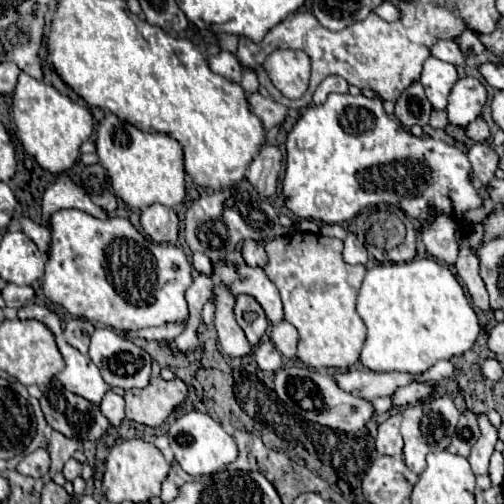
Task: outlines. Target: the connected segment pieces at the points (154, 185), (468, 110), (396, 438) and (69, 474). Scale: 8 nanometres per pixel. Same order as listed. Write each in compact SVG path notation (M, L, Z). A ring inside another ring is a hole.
M108 112L96 130L96 154L100 164L108 170L116 196L134 210L142 210L152 204L174 208L186 196L182 146L168 134L146 134Z
M460 78L448 98L448 120L454 126L462 126L466 128L470 122L474 122L480 112L482 106L486 104L486 88L480 80L476 78Z
M392 412L392 416L378 426L376 450L380 454L388 454L388 456L394 456L394 458L402 458L400 422L402 422L402 414L400 412Z
M70 458L70 460L64 464L64 478L66 478L66 480L74 480L74 478L78 478L80 472L82 472L82 464L80 464L78 460Z

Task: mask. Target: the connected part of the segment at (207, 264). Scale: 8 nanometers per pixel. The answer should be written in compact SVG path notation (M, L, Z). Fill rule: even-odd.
M194 252L192 254L192 266L200 272L200 274L206 274L206 276L212 276L212 262L210 262L210 258L206 256L206 254L202 254L202 252Z

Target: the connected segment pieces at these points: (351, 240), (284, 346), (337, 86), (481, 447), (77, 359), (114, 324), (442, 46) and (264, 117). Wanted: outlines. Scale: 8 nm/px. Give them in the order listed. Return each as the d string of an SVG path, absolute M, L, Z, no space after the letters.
M348 234L344 240L344 260L348 264L366 264L368 262L368 252L364 244L356 238L356 234Z
M282 320L280 324L272 326L272 330L270 330L270 340L272 340L272 344L278 348L278 352L280 352L282 356L286 356L286 358L294 358L294 356L296 356L298 332L296 332L296 328L294 328L290 322Z
M328 76L322 80L322 84L314 92L314 104L324 104L326 96L332 92L348 92L348 82L340 76Z
M478 414L478 426L480 426L482 436L478 438L476 446L472 448L468 462L470 462L474 474L488 474L488 462L490 462L490 456L492 456L494 446L498 442L498 432L490 424L486 414Z
M58 336L58 348L66 360L66 368L58 374L58 380L62 386L94 404L100 404L102 396L108 390L108 384L102 380L102 374L98 368L94 368L94 362L80 354L76 348L72 348L64 336Z
M58 210L52 216L52 244L42 290L46 298L64 306L76 318L100 322L114 330L138 330L188 320L184 292L192 284L190 272L192 266L180 248L174 244L154 244L146 240L126 218L98 220L82 210Z
M440 40L432 46L432 56L444 62L450 62L454 66L464 64L464 54L460 50L460 46L456 42L448 42L448 40Z
M256 92L256 94L250 94L250 96L248 96L248 102L250 102L254 114L264 122L264 128L266 128L266 130L282 124L284 118L286 118L286 114L288 114L288 108L286 108L286 106L278 104L278 102L272 100L272 98L264 98L264 96L260 96L258 92Z

